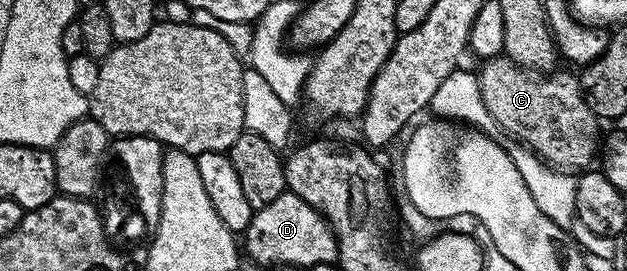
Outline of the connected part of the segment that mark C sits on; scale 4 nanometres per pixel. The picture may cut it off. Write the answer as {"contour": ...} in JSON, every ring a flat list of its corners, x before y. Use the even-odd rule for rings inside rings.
{"contour":[[505,56,487,58,481,66,482,70,477,71,480,96,484,96,484,105,488,108,492,120,496,120,499,131,507,130,514,137,515,143,525,146,555,170,582,172,593,163,590,162,593,158,595,161,600,150,600,134,598,138,600,120,584,100,582,83,577,73,569,74,568,71,558,68,551,73,543,73,539,76,529,69,522,69]]}

